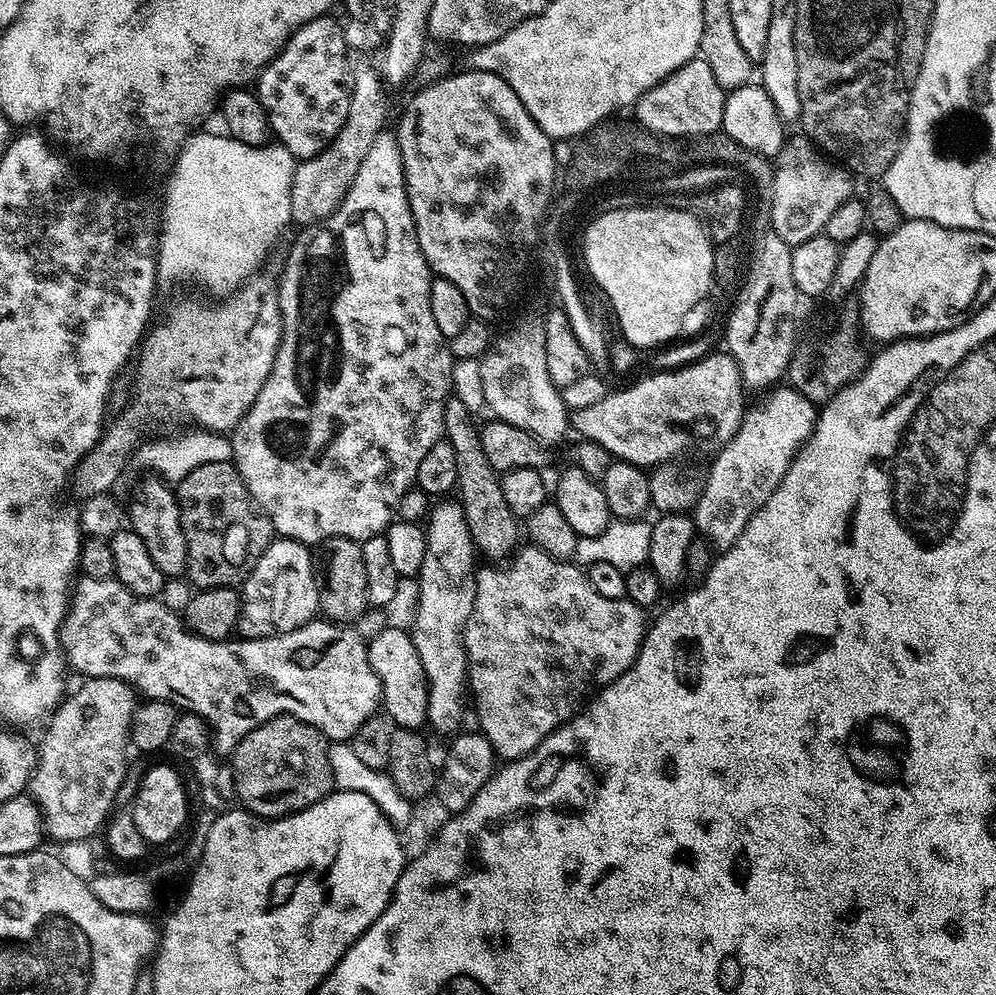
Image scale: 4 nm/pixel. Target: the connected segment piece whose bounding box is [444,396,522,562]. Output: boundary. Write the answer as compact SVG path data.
M453 396L449 397L444 407L444 436L450 442L450 446L454 446L454 459L458 465L458 500L464 506L468 529L477 553L481 557L489 556L492 559L489 561L504 562L517 551L521 543L519 540L520 536L522 540L522 524L502 495L500 476L490 466L490 461L482 451L479 427L473 420L473 413L462 405L462 402Z

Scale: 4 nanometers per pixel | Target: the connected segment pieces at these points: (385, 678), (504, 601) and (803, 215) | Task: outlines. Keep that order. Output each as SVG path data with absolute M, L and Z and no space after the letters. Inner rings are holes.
M389 626L371 637L367 645L368 661L374 674L378 674L383 711L396 728L423 729L428 718L428 679L411 635L405 629L403 632L400 628Z
M521 547L507 566L488 566L492 568L484 569L481 567L476 572L476 597L470 610L470 618L464 627L464 654L468 658L466 684L470 689L470 700L472 696L473 702L476 703L476 716L480 719L478 728L490 742L492 751L504 762L521 760L523 756L529 756L548 735L561 728L563 724L567 724L577 712L581 711L601 688L613 684L635 662L646 635L646 623L644 624L646 612L643 607L627 598L622 600L605 598L602 594L598 594L598 590L594 590L594 586L590 586L588 573L583 567L567 560L555 560L541 548L527 547Z
M803 134L789 135L785 139L783 149L775 157L774 168L770 228L792 247L819 235L838 206L851 199L855 193L853 173L826 157Z

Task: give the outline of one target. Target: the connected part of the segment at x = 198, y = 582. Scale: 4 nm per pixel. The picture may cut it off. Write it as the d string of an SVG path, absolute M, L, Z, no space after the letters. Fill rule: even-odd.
M232 460L206 462L175 485L182 533L186 540L186 576L197 589L236 588L243 585L258 558L274 539L267 516L256 507Z

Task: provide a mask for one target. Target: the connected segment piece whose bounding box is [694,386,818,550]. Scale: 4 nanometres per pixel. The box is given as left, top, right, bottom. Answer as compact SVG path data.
M773 387L761 404L756 404L753 408L751 405L745 411L734 438L730 438L730 442L715 453L716 461L708 468L706 486L696 503L694 519L697 533L707 540L713 549L727 550L744 533L752 515L766 502L766 498L770 498L770 494L774 494L786 470L792 465L800 445L807 440L816 426L817 405L806 399L796 388L780 387Z

